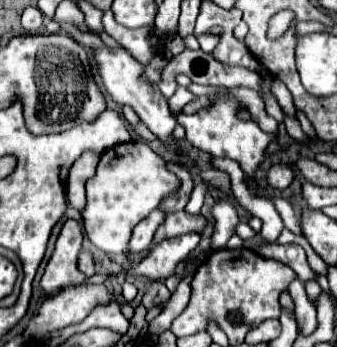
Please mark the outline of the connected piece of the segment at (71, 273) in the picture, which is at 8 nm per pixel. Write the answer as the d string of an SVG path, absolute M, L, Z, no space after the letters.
M68 219L56 241L56 249L44 271L44 291L56 291L66 285L82 285L86 277L78 271L76 261L82 247L80 225Z

